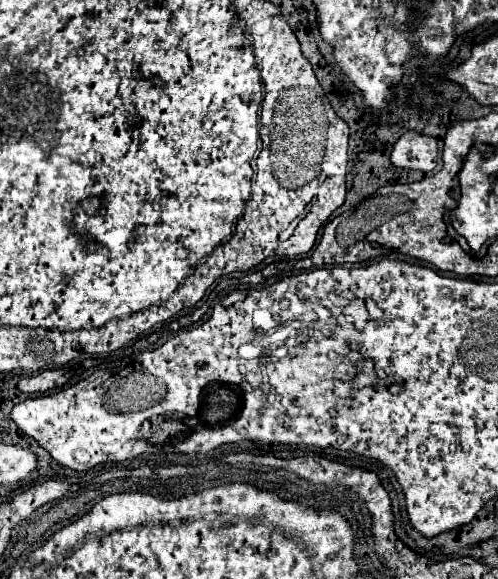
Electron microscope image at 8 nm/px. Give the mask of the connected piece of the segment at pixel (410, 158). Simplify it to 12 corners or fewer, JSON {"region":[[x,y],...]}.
{"region":[[403,133],[389,159],[395,167],[429,173],[437,141]]}

